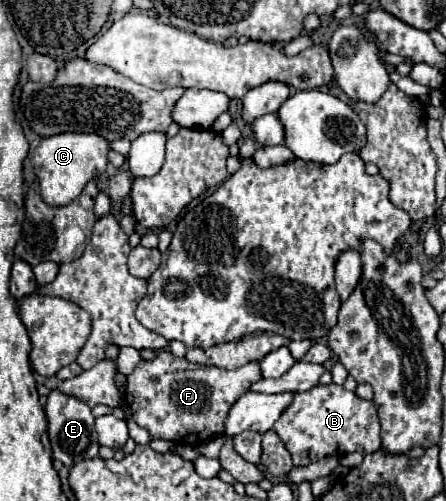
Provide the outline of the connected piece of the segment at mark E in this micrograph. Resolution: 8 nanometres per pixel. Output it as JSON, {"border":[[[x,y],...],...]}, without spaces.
{"border":[[[54,388],[48,394],[48,402],[46,402],[44,412],[48,418],[48,438],[52,444],[52,456],[56,460],[60,460],[66,468],[70,468],[76,462],[98,456],[100,444],[98,444],[96,430],[94,430],[94,416],[92,416],[90,406],[86,402]]]}

